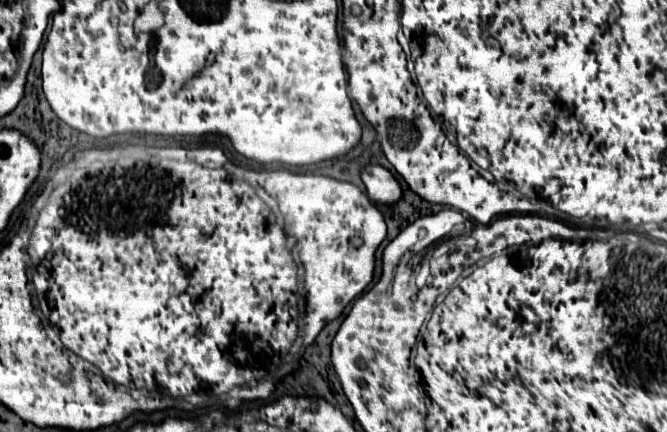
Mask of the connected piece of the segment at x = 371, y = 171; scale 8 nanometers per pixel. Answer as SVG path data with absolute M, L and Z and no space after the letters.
M378 164L366 166L362 170L362 180L366 184L366 192L368 192L368 198L372 202L378 202L378 204L396 204L404 196L402 186L394 178L394 174L390 170L378 166Z

